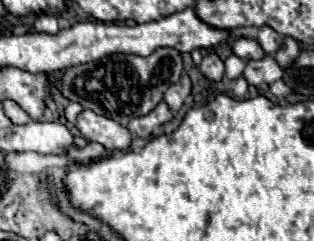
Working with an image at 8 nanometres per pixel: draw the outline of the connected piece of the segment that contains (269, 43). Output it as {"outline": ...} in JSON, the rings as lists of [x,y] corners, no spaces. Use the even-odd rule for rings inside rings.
{"outline":[[[262,27],[260,33],[258,33],[258,43],[262,45],[262,49],[268,53],[268,55],[274,55],[276,49],[280,49],[282,45],[282,35],[278,35],[272,27]]]}

